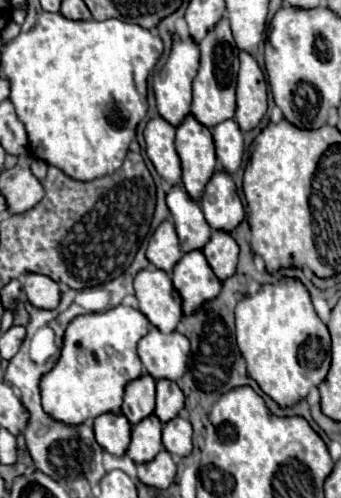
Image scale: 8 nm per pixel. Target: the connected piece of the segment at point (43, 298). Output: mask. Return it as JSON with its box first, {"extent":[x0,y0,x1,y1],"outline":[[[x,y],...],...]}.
{"extent":[22,274,60,310],"outline":[[[26,274],[22,278],[22,286],[32,306],[44,308],[44,310],[58,308],[60,286],[52,278],[42,276],[42,274]]]}

